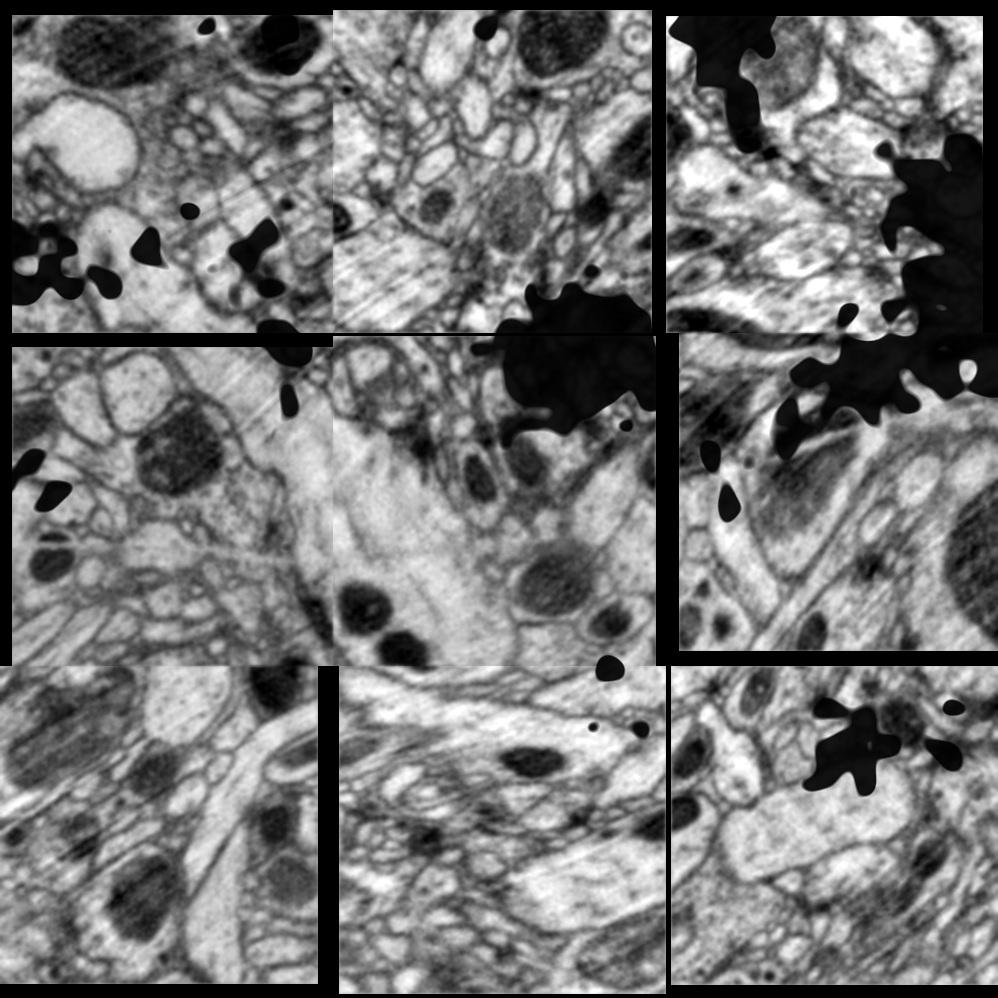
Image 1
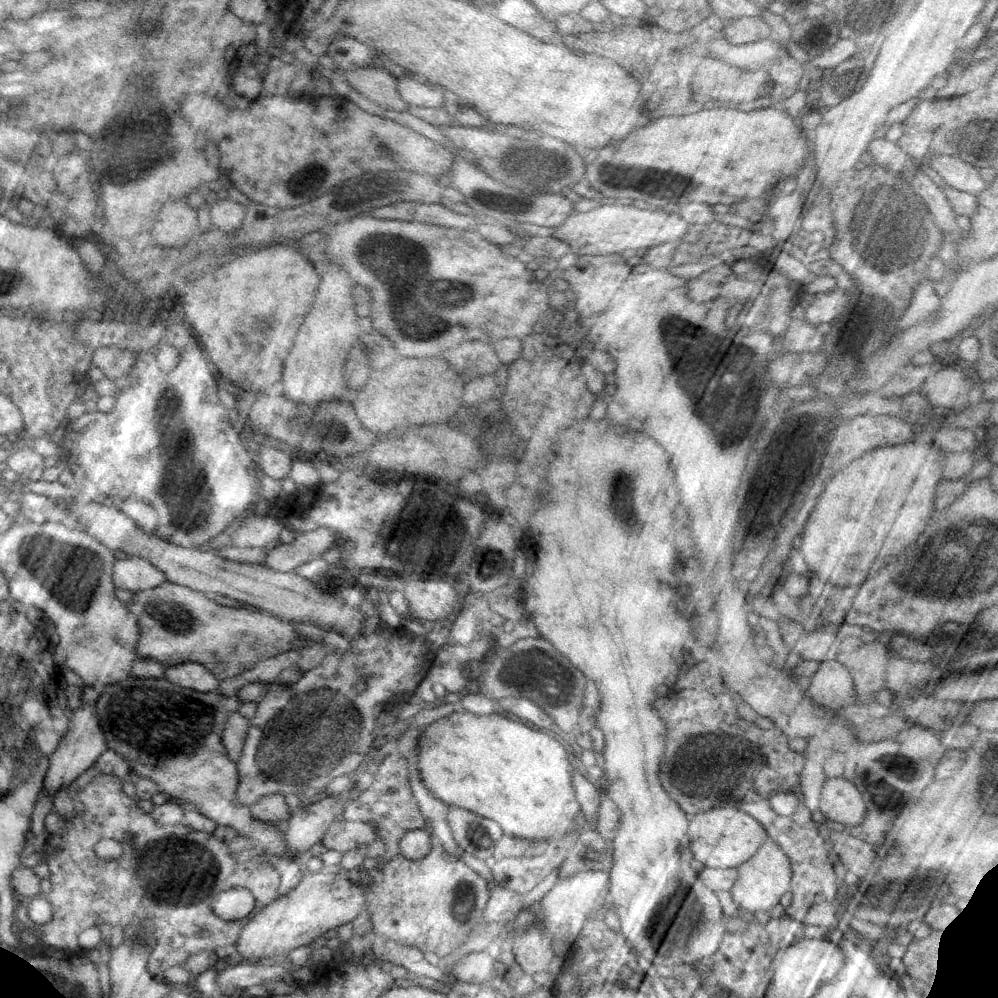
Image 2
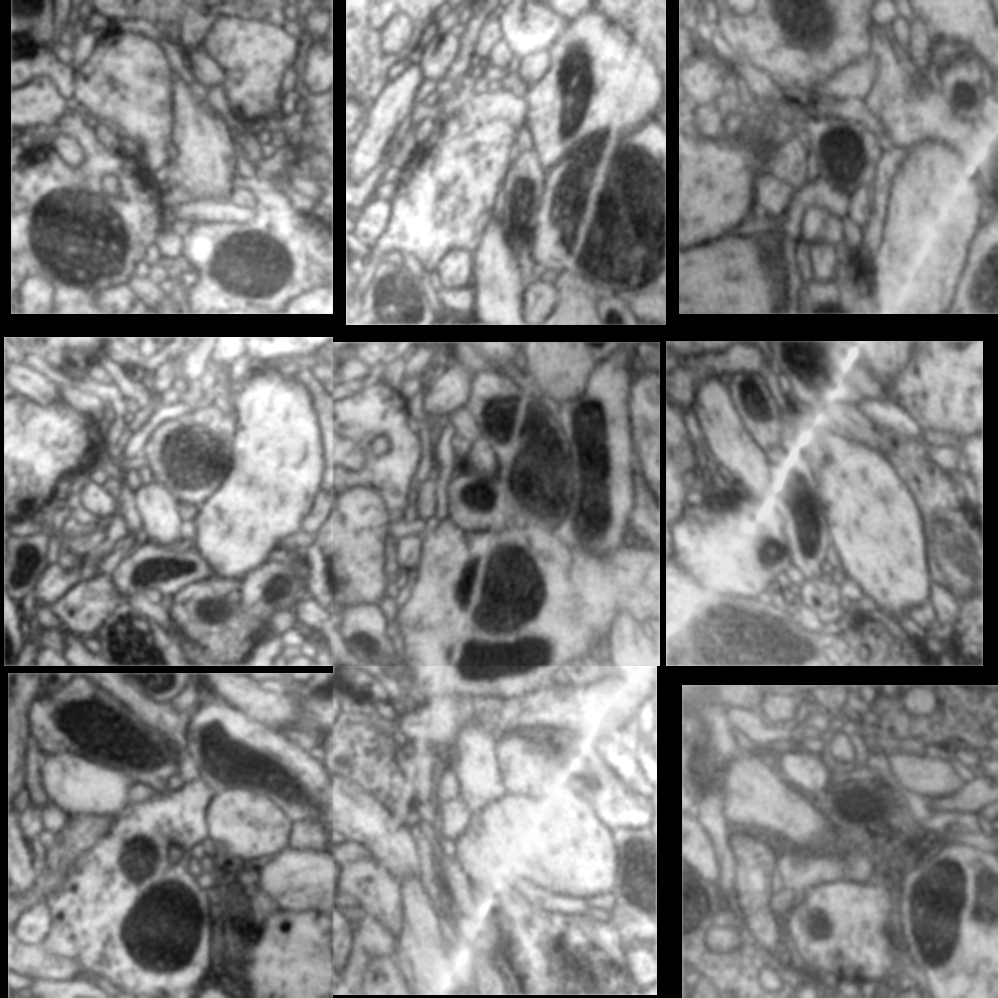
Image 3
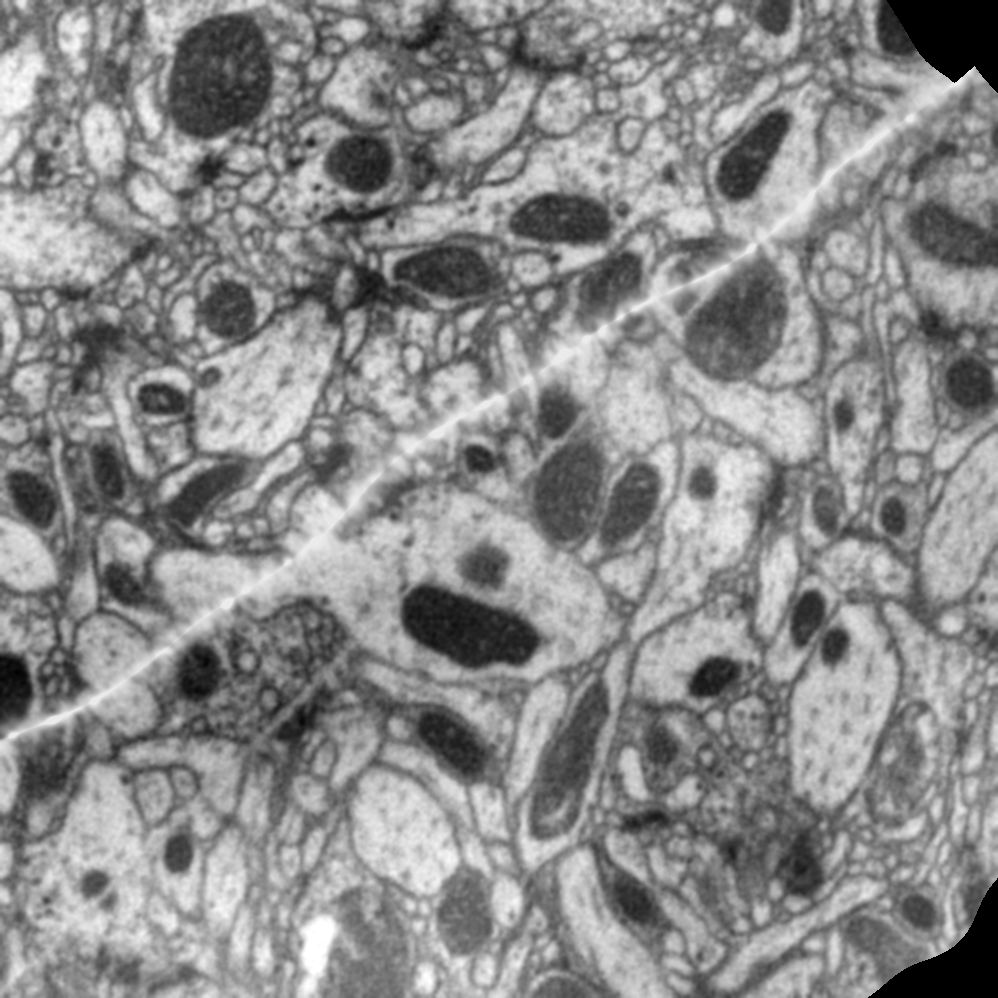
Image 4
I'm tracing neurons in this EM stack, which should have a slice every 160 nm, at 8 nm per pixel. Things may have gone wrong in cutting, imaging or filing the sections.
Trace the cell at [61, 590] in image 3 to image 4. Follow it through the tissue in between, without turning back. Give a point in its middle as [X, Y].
[30, 381]

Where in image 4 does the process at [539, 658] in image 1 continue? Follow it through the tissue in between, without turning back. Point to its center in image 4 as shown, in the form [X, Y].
[629, 575]

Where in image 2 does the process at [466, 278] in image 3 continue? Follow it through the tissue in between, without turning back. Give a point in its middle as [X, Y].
[255, 532]

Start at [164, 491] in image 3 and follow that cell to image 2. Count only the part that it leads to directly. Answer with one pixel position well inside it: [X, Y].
[343, 837]

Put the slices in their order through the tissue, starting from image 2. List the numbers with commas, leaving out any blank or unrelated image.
2, 1, 4, 3

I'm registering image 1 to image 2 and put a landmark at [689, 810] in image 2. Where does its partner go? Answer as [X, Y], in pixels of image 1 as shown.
[181, 389]

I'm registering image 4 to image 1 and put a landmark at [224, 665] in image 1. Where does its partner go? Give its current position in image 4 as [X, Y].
[383, 786]

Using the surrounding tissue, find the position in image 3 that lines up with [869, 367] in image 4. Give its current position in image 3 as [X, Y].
[765, 190]

